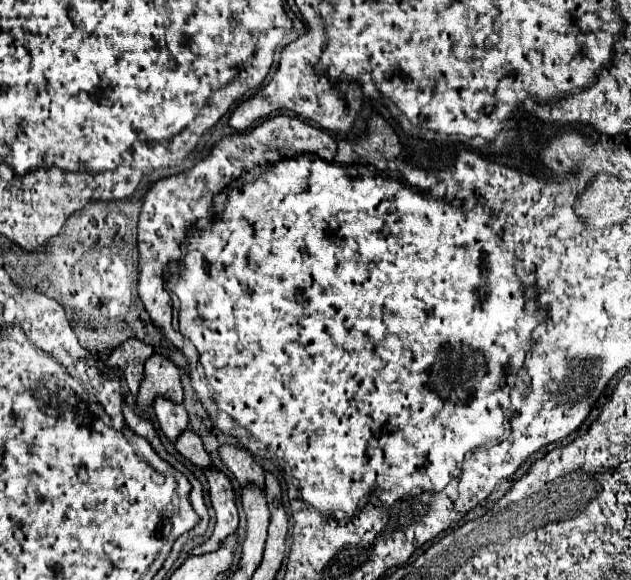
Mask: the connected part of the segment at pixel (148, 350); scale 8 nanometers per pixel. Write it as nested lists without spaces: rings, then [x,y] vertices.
[[[129,339],[109,355],[105,365],[111,369],[119,369],[129,385],[129,391],[137,395],[141,379],[143,379],[143,365],[151,355],[153,355],[153,347],[137,339]]]

